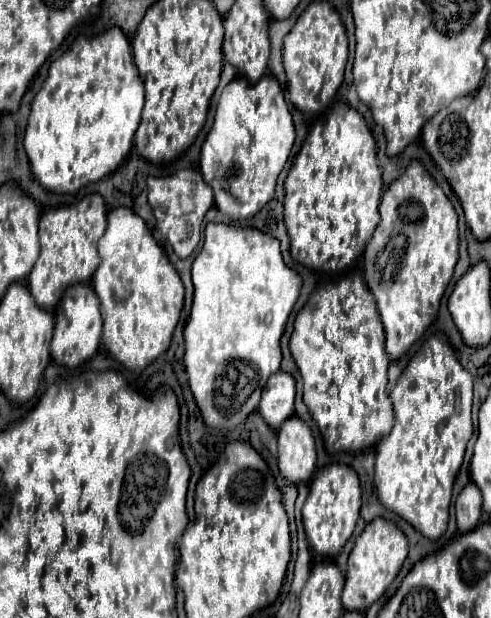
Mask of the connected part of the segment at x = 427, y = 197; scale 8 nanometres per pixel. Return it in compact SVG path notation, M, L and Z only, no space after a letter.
M413 160L385 190L379 212L381 222L363 254L365 282L375 296L377 310L381 314L387 352L393 360L397 360L423 336L453 276L453 268L459 258L457 212L419 160Z

